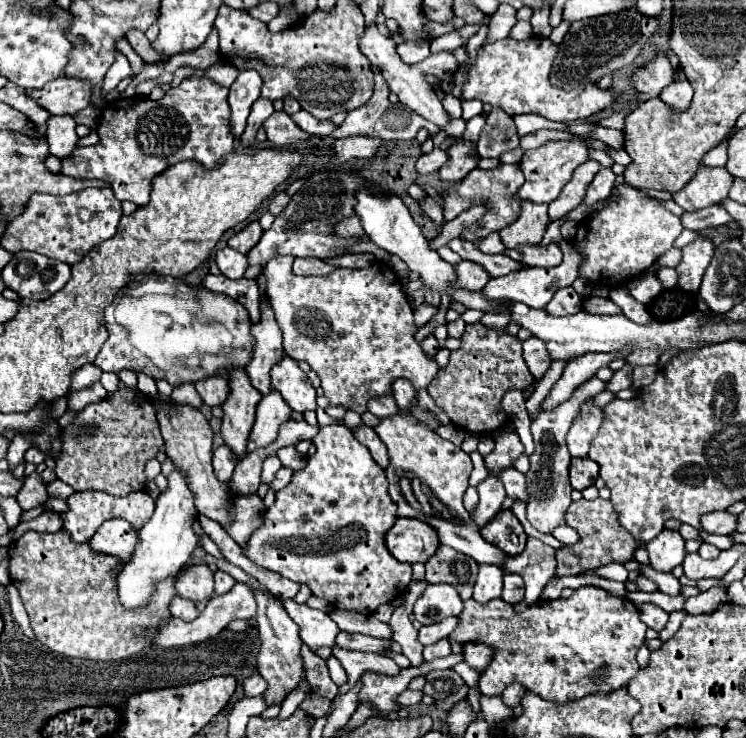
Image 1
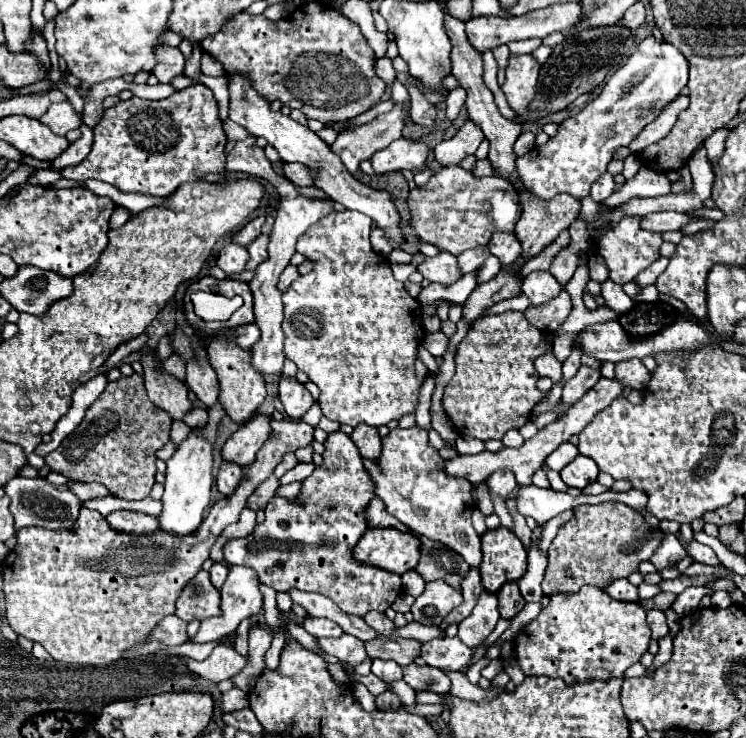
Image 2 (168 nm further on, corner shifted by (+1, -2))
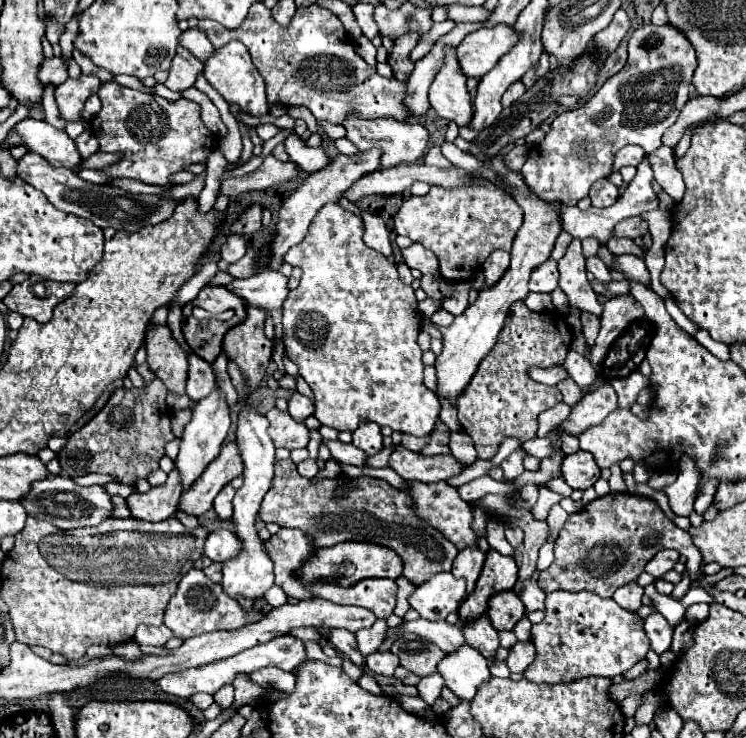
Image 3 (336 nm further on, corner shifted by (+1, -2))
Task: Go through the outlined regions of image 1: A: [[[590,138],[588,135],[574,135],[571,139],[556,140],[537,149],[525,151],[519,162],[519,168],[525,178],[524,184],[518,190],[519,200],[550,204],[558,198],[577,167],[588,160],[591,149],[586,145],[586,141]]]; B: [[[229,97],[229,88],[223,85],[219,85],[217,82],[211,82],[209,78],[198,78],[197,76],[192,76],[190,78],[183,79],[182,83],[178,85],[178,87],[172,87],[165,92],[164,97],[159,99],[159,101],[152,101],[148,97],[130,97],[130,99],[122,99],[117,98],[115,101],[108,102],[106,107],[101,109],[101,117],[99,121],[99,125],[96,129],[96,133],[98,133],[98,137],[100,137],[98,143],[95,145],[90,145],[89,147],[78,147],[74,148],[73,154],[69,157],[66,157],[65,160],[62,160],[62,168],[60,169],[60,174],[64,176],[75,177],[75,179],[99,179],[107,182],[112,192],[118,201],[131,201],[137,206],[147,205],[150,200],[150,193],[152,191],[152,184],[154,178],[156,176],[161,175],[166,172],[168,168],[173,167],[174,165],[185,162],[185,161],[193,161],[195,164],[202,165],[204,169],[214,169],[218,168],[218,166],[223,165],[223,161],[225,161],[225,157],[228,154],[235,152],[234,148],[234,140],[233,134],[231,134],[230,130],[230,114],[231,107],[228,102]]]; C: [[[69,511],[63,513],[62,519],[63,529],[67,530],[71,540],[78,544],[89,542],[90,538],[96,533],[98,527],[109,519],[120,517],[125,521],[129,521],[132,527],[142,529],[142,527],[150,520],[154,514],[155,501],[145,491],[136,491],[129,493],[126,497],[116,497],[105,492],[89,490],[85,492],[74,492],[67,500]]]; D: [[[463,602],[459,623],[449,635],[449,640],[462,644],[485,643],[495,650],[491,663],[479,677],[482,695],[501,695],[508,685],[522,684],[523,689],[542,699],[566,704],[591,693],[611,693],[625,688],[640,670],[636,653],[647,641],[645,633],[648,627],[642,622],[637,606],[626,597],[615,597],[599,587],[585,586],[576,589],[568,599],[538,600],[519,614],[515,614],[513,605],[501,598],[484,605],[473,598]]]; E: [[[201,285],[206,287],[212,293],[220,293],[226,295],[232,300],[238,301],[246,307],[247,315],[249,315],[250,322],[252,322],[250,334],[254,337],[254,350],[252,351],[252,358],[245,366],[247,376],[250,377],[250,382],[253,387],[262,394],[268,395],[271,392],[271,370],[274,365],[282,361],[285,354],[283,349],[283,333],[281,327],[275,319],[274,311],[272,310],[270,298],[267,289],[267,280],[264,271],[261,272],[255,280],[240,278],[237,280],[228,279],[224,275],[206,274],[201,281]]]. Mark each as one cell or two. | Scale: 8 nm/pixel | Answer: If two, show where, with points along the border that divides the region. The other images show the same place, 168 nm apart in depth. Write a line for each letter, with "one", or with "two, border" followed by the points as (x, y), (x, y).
A: one
B: one
C: one
D: one
E: two, border (255, 280), (260, 292), (260, 319), (253, 324)

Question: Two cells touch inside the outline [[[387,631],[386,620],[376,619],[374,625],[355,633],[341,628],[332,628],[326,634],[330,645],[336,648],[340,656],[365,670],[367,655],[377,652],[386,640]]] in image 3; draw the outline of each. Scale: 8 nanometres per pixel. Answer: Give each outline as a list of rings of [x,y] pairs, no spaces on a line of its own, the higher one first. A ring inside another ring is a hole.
[[[376,619],[374,625],[366,629],[360,629],[355,632],[358,648],[361,650],[361,654],[367,657],[371,653],[376,653],[377,649],[381,647],[381,644],[386,640],[388,631],[388,625],[384,619]]]
[[[332,628],[326,632],[328,641],[343,658],[352,661],[353,665],[365,670],[366,658],[358,648],[355,633],[341,628]]]

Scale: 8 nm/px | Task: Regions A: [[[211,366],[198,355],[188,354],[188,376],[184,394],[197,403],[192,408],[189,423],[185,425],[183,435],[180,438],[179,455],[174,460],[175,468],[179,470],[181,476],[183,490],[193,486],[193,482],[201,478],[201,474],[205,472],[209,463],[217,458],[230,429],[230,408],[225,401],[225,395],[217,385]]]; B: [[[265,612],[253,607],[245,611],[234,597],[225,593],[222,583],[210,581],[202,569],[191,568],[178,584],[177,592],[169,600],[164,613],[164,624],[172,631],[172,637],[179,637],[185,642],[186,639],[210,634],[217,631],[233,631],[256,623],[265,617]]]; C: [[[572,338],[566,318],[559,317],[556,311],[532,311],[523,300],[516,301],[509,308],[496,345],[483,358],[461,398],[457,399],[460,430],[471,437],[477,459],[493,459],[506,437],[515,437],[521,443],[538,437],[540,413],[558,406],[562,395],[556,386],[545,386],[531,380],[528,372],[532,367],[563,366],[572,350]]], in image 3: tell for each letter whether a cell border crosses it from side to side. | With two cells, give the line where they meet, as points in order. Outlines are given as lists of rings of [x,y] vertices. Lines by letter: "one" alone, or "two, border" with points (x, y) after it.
A: two, border (217, 387), (206, 395), (195, 401)
B: one
C: one

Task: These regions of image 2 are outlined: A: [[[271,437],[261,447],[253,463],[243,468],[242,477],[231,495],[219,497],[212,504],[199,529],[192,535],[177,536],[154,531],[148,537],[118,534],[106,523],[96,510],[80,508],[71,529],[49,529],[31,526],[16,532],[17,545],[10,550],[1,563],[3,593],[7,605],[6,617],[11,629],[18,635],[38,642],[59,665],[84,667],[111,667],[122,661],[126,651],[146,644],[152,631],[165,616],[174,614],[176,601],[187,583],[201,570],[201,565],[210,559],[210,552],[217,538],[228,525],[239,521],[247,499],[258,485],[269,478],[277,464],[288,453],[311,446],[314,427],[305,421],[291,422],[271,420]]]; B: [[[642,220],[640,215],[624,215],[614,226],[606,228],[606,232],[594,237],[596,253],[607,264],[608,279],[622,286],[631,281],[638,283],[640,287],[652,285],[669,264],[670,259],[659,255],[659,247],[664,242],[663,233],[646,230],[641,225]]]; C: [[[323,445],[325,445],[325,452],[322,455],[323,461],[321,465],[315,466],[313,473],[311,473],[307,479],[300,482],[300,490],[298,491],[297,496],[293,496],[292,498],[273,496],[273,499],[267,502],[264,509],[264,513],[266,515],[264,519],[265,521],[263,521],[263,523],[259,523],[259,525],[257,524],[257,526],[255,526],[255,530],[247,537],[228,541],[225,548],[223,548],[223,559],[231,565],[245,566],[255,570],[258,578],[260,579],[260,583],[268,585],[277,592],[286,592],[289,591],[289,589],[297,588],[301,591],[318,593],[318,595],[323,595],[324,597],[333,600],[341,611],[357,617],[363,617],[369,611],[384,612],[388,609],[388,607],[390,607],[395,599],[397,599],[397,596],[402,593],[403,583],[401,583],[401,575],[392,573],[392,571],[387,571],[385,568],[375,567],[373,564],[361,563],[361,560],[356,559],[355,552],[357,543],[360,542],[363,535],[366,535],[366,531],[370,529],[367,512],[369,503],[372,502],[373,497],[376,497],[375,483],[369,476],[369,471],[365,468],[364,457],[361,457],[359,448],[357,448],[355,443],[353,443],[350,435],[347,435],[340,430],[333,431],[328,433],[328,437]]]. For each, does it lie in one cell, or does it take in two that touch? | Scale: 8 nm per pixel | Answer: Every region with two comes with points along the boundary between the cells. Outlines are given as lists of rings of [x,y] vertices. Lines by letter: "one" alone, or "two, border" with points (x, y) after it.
A: one
B: two, border (660, 256), (651, 262), (634, 280)
C: one

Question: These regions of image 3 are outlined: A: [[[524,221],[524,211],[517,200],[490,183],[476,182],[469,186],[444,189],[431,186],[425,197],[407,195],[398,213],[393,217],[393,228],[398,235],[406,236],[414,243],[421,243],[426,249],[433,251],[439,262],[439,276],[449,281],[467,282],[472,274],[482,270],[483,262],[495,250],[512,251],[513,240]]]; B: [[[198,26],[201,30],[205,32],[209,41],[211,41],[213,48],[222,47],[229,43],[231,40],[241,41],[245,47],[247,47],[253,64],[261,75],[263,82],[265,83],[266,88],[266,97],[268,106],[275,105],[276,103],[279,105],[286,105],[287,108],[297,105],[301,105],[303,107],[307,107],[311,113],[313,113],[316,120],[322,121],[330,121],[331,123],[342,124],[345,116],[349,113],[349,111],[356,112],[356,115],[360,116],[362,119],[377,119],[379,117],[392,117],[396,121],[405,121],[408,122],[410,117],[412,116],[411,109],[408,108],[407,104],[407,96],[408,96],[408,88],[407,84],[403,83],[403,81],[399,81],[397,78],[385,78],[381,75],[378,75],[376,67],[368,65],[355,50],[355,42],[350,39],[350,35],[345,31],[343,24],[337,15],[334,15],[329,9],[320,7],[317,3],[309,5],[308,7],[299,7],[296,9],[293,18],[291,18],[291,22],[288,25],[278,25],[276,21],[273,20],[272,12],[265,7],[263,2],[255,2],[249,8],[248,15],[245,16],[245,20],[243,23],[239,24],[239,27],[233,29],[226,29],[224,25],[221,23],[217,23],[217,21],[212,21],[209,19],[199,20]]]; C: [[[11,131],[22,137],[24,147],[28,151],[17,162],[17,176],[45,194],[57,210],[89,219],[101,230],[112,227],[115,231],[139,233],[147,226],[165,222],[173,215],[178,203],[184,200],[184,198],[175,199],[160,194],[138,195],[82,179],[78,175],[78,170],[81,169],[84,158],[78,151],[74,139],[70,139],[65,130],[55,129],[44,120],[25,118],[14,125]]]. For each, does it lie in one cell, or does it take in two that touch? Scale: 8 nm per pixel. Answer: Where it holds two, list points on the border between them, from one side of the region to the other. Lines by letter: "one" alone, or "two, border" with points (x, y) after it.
A: one
B: one
C: two, border (28, 152), (37, 152), (54, 166), (77, 172)

